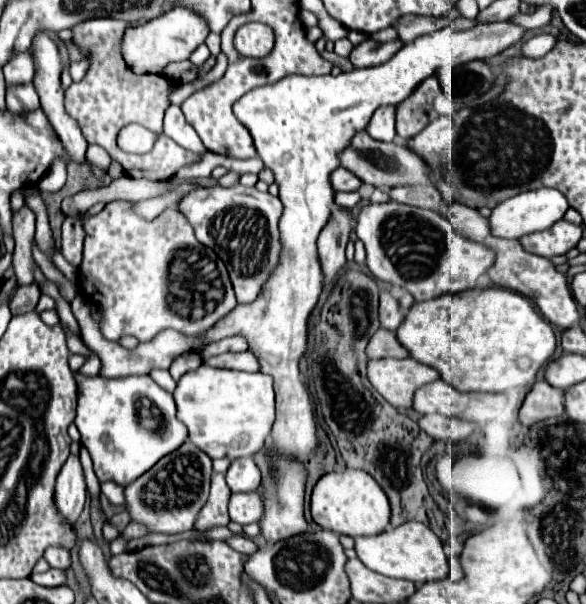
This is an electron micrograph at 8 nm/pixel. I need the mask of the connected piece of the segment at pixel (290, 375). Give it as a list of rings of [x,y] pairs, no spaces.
[[[502,21],[502,23],[480,23],[472,29],[466,31],[452,31],[450,27],[444,27],[440,31],[434,31],[432,35],[422,35],[416,37],[412,43],[404,45],[390,61],[368,67],[368,69],[354,69],[350,73],[340,73],[338,77],[334,75],[322,75],[322,77],[304,77],[304,75],[290,75],[274,85],[264,85],[258,87],[250,93],[246,93],[242,99],[234,103],[234,115],[248,127],[256,151],[264,165],[274,173],[276,185],[280,189],[280,201],[284,205],[282,217],[278,221],[280,229],[280,243],[282,243],[282,253],[280,253],[280,263],[272,271],[270,279],[266,285],[262,285],[260,295],[252,303],[238,303],[236,309],[232,309],[226,317],[222,317],[214,327],[210,327],[206,333],[198,337],[184,337],[182,333],[174,329],[164,329],[160,331],[152,341],[138,343],[134,349],[124,349],[114,341],[106,341],[98,329],[98,323],[90,315],[90,305],[82,299],[76,297],[72,301],[72,313],[80,325],[80,337],[82,341],[100,357],[102,361],[102,371],[100,375],[112,379],[112,377],[122,377],[122,375],[148,375],[152,369],[168,369],[170,363],[184,355],[184,353],[202,353],[202,349],[210,343],[216,343],[226,337],[240,335],[248,341],[248,351],[252,351],[260,363],[260,373],[272,375],[274,379],[274,391],[276,391],[276,421],[272,427],[272,445],[280,455],[296,457],[302,461],[308,461],[306,457],[316,449],[318,437],[316,437],[316,421],[314,421],[314,407],[310,401],[310,393],[300,379],[300,369],[298,361],[306,351],[308,343],[308,317],[318,303],[318,295],[322,291],[322,267],[318,261],[318,251],[316,251],[316,239],[322,227],[328,223],[328,217],[334,207],[334,189],[330,183],[330,173],[340,167],[340,153],[350,147],[352,137],[358,131],[364,131],[372,113],[380,105],[398,105],[406,97],[412,95],[418,83],[422,79],[428,79],[434,75],[436,69],[440,67],[458,67],[468,61],[476,59],[490,59],[510,45],[516,45],[524,37],[526,29],[512,23],[512,21]]]

